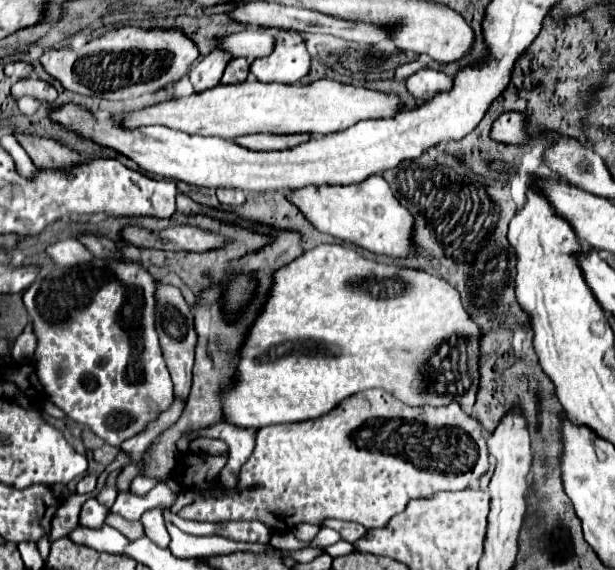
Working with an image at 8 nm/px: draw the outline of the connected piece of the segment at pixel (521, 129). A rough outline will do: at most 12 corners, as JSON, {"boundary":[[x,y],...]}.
{"boundary":[[503,112],[491,136],[505,144],[529,142],[525,120]]}

